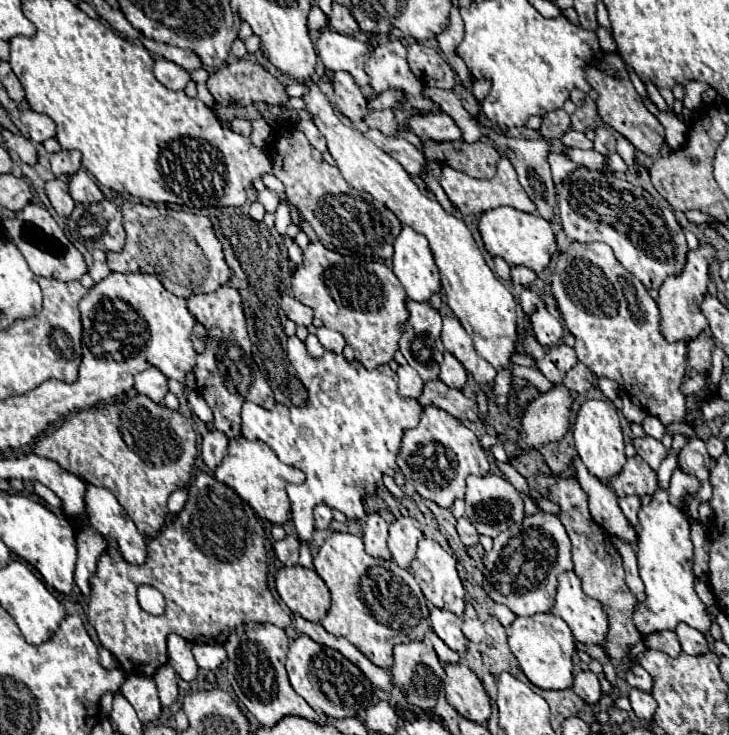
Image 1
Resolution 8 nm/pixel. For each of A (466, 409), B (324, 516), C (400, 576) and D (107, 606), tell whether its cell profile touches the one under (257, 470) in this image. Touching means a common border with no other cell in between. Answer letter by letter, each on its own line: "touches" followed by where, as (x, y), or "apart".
A: apart
B: apart
C: apart
D: touches (239, 498)

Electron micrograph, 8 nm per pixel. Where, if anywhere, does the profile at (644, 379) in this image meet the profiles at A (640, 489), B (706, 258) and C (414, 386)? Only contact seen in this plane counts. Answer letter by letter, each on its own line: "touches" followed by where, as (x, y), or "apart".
A: apart
B: touches (659, 327)
C: apart

